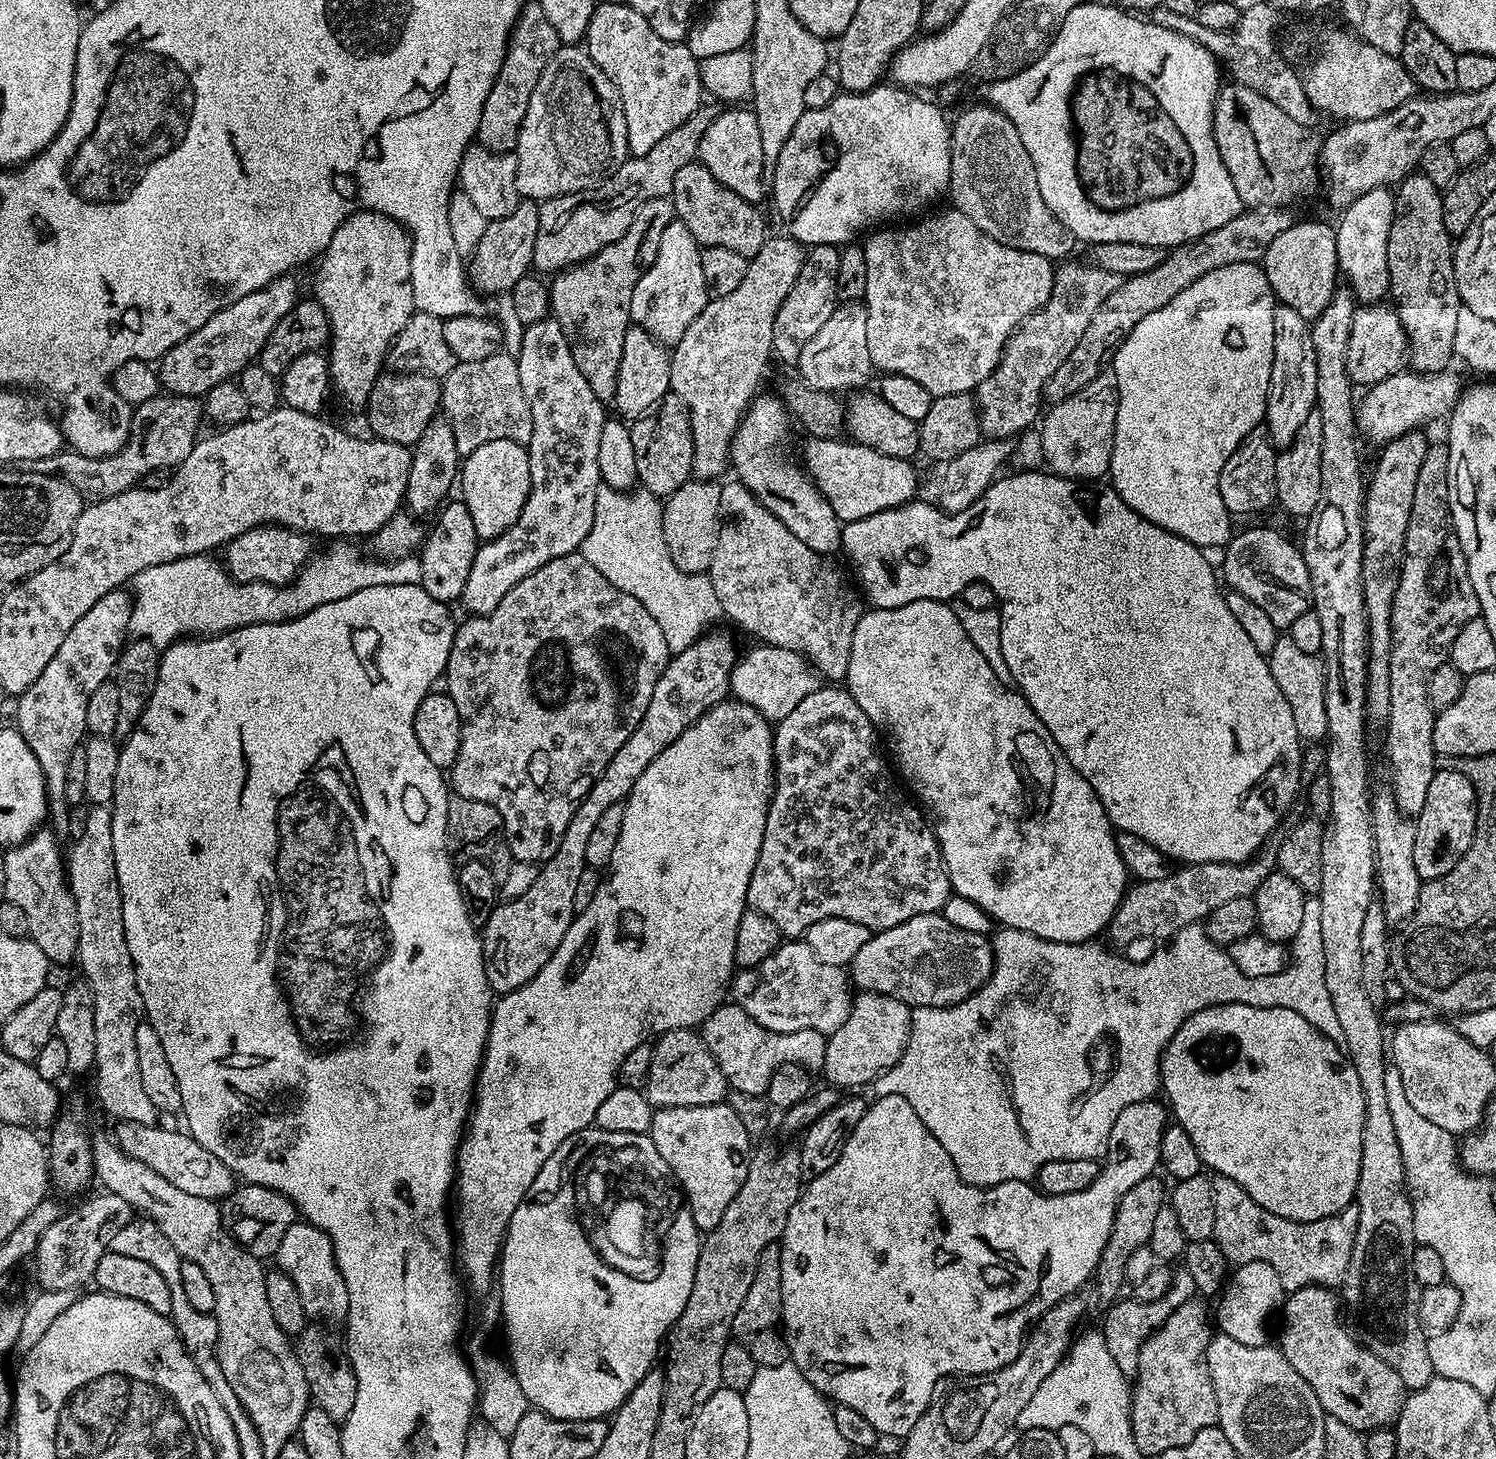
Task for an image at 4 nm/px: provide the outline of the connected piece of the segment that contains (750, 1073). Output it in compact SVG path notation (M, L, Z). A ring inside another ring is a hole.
M725 1002L713 1010L703 1022L702 1035L710 1054L728 1079L729 1089L736 1091L737 1088L744 1096L763 1097L770 1086L770 1078L774 1078L774 1074L784 1064L819 1065L828 1045L825 1033L818 1030L766 1030L735 1002Z

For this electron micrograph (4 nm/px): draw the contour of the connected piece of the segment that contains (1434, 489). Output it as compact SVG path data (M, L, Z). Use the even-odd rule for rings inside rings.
M1429 443L1418 470L1418 483L1414 485L1404 565L1390 614L1390 718L1386 729L1388 760L1392 763L1390 791L1398 810L1409 818L1419 816L1422 806L1426 806L1426 790L1430 790L1430 778L1437 771L1434 750L1437 713L1428 697L1430 674L1448 660L1458 630L1480 616L1478 594L1474 594L1468 577L1468 563L1452 530L1449 466L1447 443Z

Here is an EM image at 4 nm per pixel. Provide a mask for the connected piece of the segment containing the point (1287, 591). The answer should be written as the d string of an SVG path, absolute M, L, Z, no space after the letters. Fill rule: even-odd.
M1248 528L1245 532L1237 531L1228 541L1222 555L1224 555L1223 583L1233 592L1246 594L1246 598L1256 603L1269 616L1270 622L1274 622L1278 630L1286 630L1294 626L1294 621L1312 608L1310 570L1306 570L1304 553L1297 545L1295 548L1282 533L1275 532L1272 528Z

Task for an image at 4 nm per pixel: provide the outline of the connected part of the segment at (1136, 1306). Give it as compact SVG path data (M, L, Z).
M1180 1266L1173 1271L1170 1290L1166 1294L1162 1294L1162 1298L1157 1300L1137 1300L1135 1298L1124 1300L1125 1298L1120 1298L1107 1309L1108 1317L1105 1318L1104 1325L1102 1325L1104 1341L1106 1346L1110 1346L1110 1354L1114 1357L1114 1362L1118 1362L1118 1370L1122 1370L1124 1376L1131 1377L1135 1373L1140 1357L1140 1347L1151 1338L1153 1332L1164 1325L1166 1318L1170 1318L1170 1314L1174 1314L1174 1310L1178 1310L1178 1306L1182 1306L1196 1295L1194 1278L1190 1278L1188 1271Z

